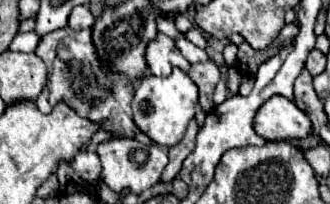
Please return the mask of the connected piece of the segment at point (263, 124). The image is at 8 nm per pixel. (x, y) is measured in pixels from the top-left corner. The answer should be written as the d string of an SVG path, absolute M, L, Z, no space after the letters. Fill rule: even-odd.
M273 95L255 115L255 133L267 141L305 139L311 135L309 117L287 97Z

